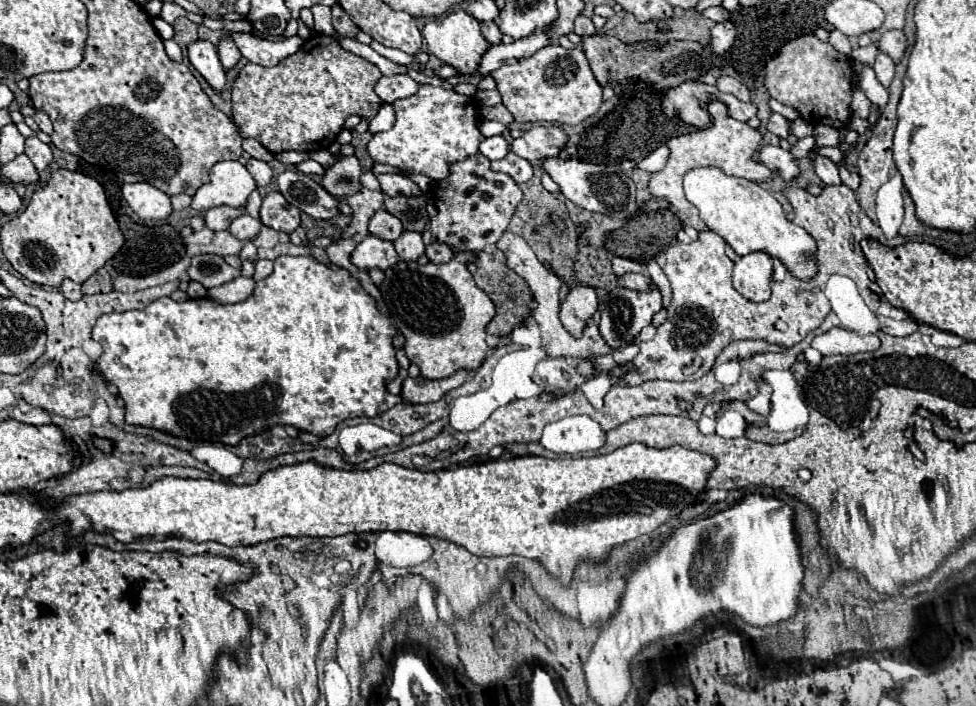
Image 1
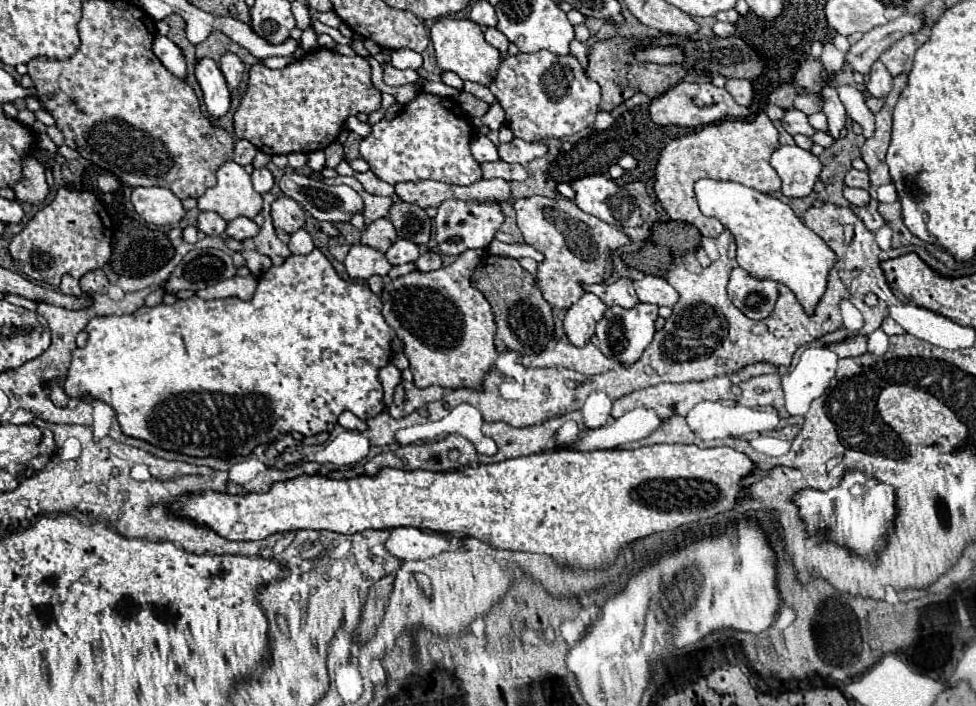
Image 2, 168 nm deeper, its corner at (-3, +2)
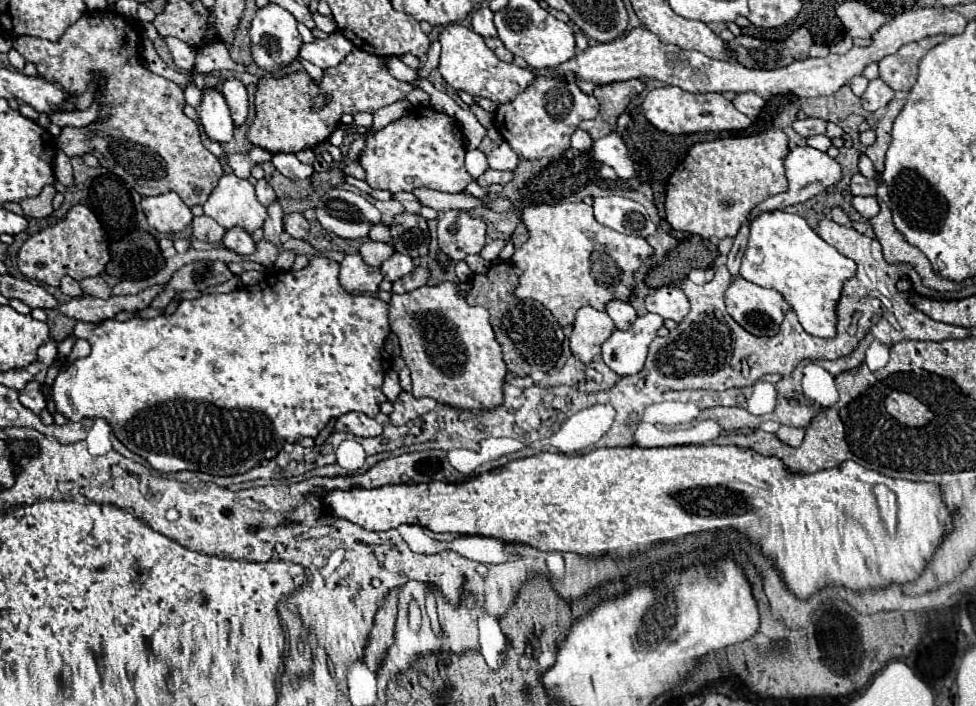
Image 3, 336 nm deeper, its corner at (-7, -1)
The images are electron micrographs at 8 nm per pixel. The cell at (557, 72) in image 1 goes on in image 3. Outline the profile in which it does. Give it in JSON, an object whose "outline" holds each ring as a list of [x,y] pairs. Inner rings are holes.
{"outline":[[[536,75],[534,81],[522,93],[498,107],[494,115],[494,127],[520,157],[556,159],[566,149],[570,149],[570,135],[578,129],[578,125],[586,119],[594,119],[598,115],[598,109],[600,105],[596,97],[582,93],[576,81]]]}

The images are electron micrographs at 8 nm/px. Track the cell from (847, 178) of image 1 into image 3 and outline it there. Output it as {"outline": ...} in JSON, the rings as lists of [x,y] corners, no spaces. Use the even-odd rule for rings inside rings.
{"outline":[[[856,173],[850,181],[852,195],[876,195],[876,187],[878,187],[878,183],[874,179],[864,177],[862,173]]]}

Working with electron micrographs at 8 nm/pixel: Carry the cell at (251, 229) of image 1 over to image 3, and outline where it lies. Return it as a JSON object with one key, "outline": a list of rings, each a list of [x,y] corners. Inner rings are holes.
{"outline":[[[232,227],[232,229],[228,229],[222,241],[224,241],[224,245],[226,245],[228,249],[232,249],[232,251],[236,251],[236,253],[240,253],[240,255],[254,253],[254,249],[256,249],[256,243],[254,243],[252,235],[246,233],[246,229],[242,229],[242,227]]]}

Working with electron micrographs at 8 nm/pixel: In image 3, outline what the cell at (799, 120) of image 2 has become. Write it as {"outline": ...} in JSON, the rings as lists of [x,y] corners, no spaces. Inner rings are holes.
{"outline":[[[798,119],[792,123],[792,129],[802,135],[802,137],[812,137],[812,135],[824,135],[826,133],[826,121],[824,119]]]}

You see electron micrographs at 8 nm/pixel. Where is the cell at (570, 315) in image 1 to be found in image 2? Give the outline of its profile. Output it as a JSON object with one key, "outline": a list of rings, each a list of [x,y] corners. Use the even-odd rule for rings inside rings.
{"outline":[[[590,292],[584,294],[566,312],[564,330],[566,330],[568,340],[578,348],[586,346],[590,342],[590,338],[594,336],[596,322],[604,318],[604,312],[606,312],[606,306],[598,296],[590,294]]]}

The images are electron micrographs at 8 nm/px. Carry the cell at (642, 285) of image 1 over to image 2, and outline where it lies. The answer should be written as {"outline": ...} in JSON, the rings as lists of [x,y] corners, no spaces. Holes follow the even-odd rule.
{"outline":[[[644,276],[642,280],[636,280],[634,290],[640,302],[648,302],[656,306],[674,308],[674,304],[680,298],[678,292],[664,278],[658,278],[658,276]]]}

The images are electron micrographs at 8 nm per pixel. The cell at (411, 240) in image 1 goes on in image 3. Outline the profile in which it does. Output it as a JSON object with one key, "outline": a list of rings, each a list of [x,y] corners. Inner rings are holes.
{"outline":[[[394,253],[390,259],[386,259],[380,267],[380,271],[384,273],[384,279],[388,281],[396,281],[400,277],[404,277],[406,273],[410,273],[414,269],[414,259],[406,257],[404,253]]]}

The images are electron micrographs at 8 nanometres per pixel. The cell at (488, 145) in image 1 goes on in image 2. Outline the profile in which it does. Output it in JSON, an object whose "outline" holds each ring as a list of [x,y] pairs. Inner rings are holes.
{"outline":[[[476,134],[476,136],[472,138],[470,152],[472,152],[472,156],[474,156],[474,160],[476,160],[478,164],[498,160],[498,148],[496,148],[484,134]]]}

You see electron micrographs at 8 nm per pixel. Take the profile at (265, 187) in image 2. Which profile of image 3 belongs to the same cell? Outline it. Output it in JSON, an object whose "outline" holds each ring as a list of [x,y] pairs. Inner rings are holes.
{"outline":[[[260,179],[260,181],[256,183],[256,197],[258,197],[258,201],[260,201],[262,205],[266,205],[266,207],[276,199],[276,193],[274,193],[274,189],[270,187],[270,183],[268,183],[266,179]]]}

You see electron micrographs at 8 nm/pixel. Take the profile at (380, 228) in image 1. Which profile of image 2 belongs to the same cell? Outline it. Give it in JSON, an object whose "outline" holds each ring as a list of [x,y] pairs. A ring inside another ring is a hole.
{"outline":[[[380,218],[378,222],[372,222],[364,232],[362,232],[362,244],[376,248],[380,252],[386,252],[394,242],[398,240],[396,230],[388,218]]]}

